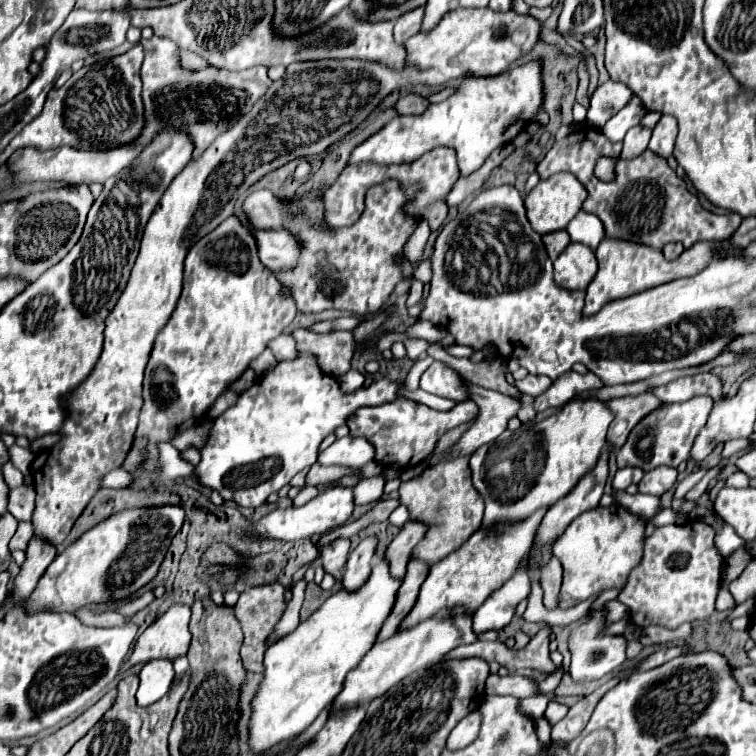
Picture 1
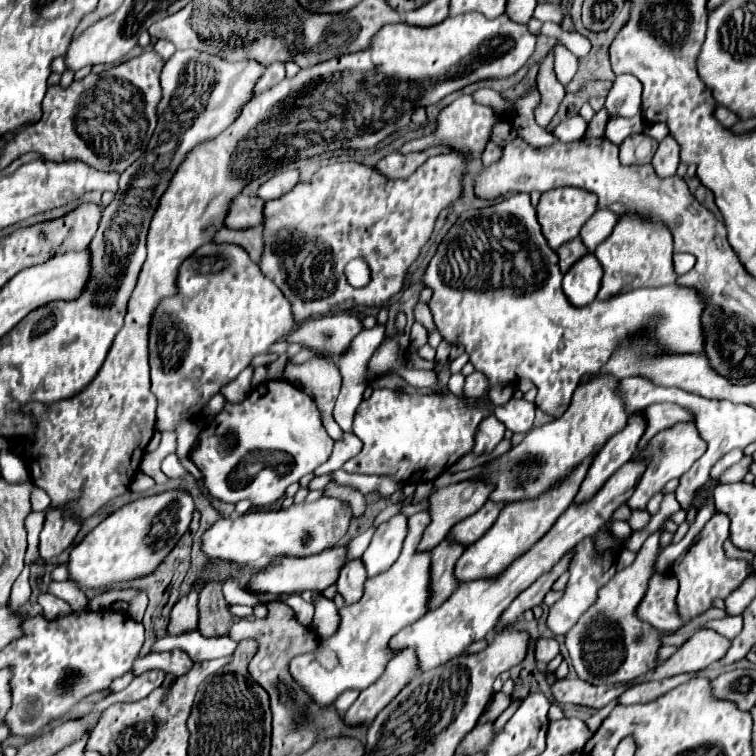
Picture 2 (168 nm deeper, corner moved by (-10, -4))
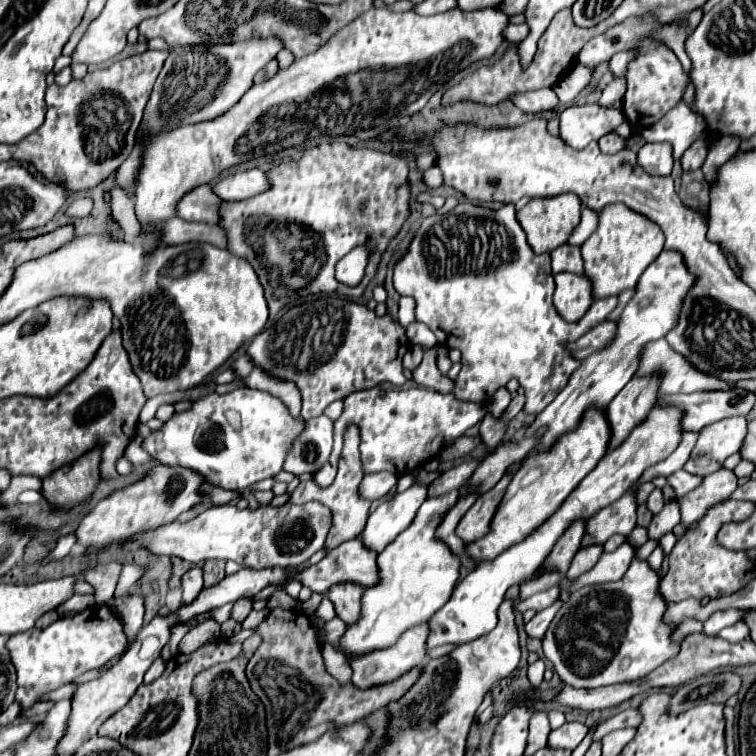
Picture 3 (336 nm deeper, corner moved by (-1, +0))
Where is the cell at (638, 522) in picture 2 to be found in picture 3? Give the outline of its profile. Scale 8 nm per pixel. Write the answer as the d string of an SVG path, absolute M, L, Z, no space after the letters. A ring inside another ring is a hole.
M633 558L629 570L621 580L583 586L571 594L571 598L559 608L557 616L545 632L545 658L553 662L553 668L559 674L561 682L571 688L591 690L599 686L611 686L645 678L649 672L653 672L679 652L679 644L671 642L671 636L677 630L677 626L667 624L663 620L665 610L667 604L659 596L659 576L647 566L647 562Z

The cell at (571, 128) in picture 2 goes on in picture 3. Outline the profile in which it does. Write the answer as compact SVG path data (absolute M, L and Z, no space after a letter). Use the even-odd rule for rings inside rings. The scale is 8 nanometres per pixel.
M599 104L569 106L559 116L559 138L573 148L585 148L591 140L599 140L625 120L617 108Z

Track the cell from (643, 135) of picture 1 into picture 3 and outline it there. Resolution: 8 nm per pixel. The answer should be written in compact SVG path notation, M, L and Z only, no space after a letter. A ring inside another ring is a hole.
M609 132L609 134L605 134L605 136L599 140L599 148L601 148L601 152L605 152L605 154L613 154L613 152L619 152L619 150L625 148L625 140L619 138L617 134Z

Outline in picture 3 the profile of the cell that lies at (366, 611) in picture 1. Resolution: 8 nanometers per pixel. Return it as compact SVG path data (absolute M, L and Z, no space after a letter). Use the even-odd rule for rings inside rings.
M451 490L447 494L439 494L439 496L431 496L423 502L423 506L419 508L415 520L411 522L411 526L407 530L403 530L393 542L389 542L385 546L385 550L377 556L377 566L379 566L379 578L381 582L373 588L367 588L363 594L363 618L355 624L349 626L345 636L343 636L343 648L349 654L367 654L373 652L377 648L387 648L391 644L395 644L395 640L411 626L423 624L427 622L451 596L457 580L459 580L459 568L461 568L461 560L457 554L453 554L449 548L445 548L445 542L435 538L435 530L441 524L445 512L449 512L449 508L453 508L453 504L457 502L459 492Z

